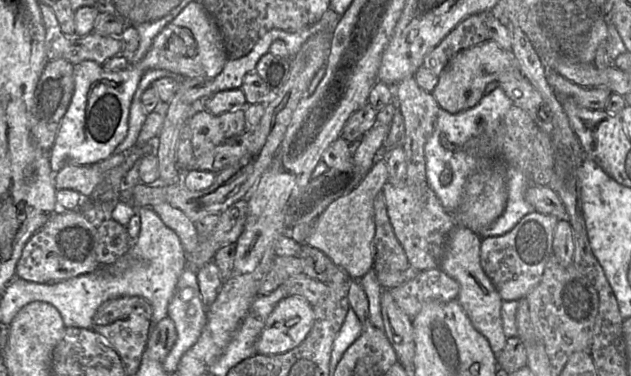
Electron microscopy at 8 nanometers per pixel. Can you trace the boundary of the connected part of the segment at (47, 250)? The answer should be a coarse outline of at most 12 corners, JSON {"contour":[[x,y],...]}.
{"contour":[[59,210],[25,244],[16,277],[60,282],[99,269],[98,226]]}

